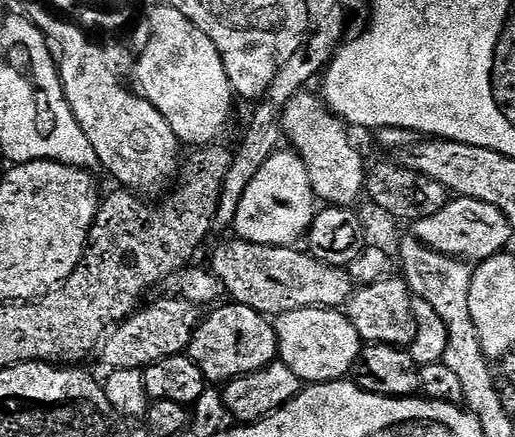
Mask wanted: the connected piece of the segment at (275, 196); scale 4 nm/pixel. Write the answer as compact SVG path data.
M278 151L262 163L262 171L254 175L250 187L246 187L246 195L242 195L242 203L238 203L234 233L241 241L292 247L312 225L314 194L310 175L306 175L306 167L296 152L284 152Z

